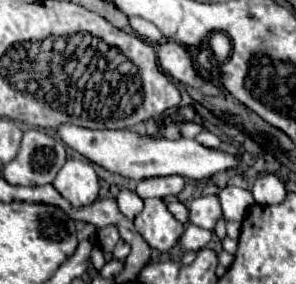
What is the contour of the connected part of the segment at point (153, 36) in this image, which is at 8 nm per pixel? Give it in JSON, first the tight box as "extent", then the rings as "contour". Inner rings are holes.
{"extent":[130,17,164,43],"contour":[[[130,17],[130,25],[138,31],[138,35],[148,39],[150,43],[160,43],[164,39],[164,35],[158,31],[158,27],[154,27],[154,23],[150,23],[150,21],[144,21],[142,17]]]}

